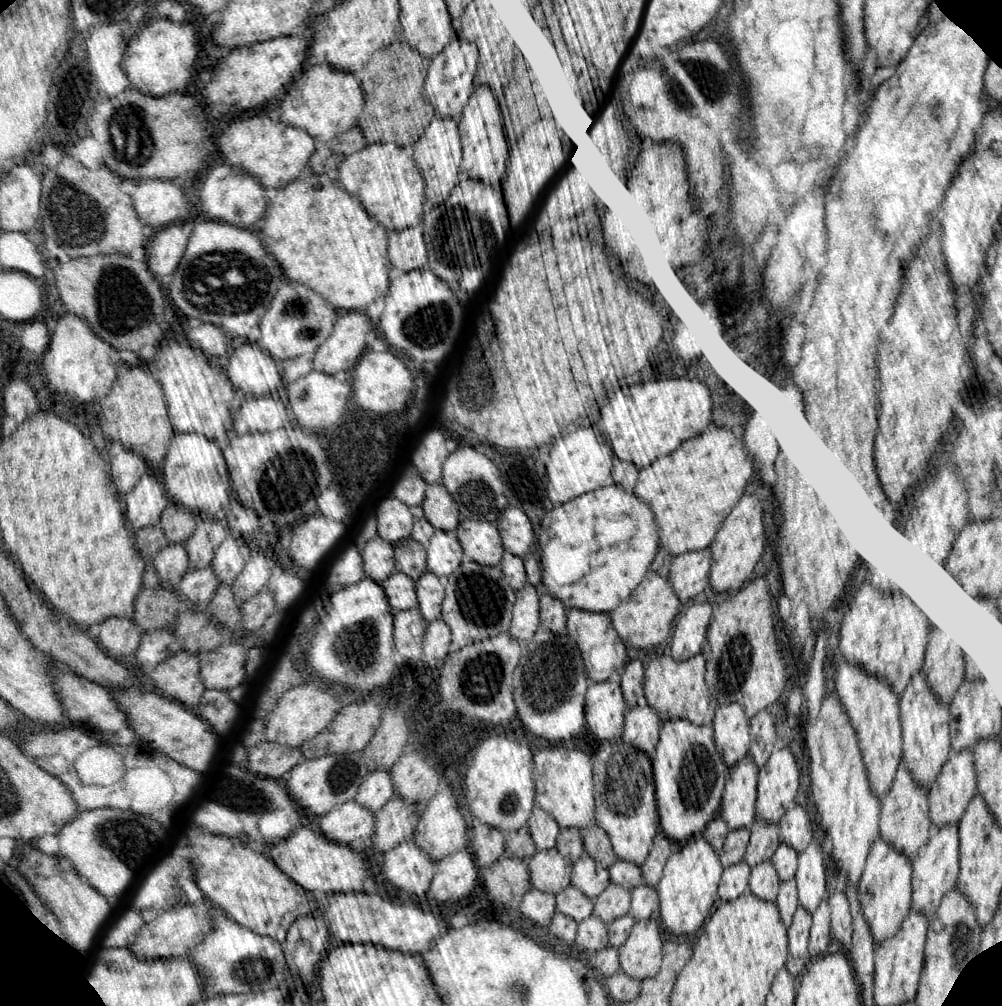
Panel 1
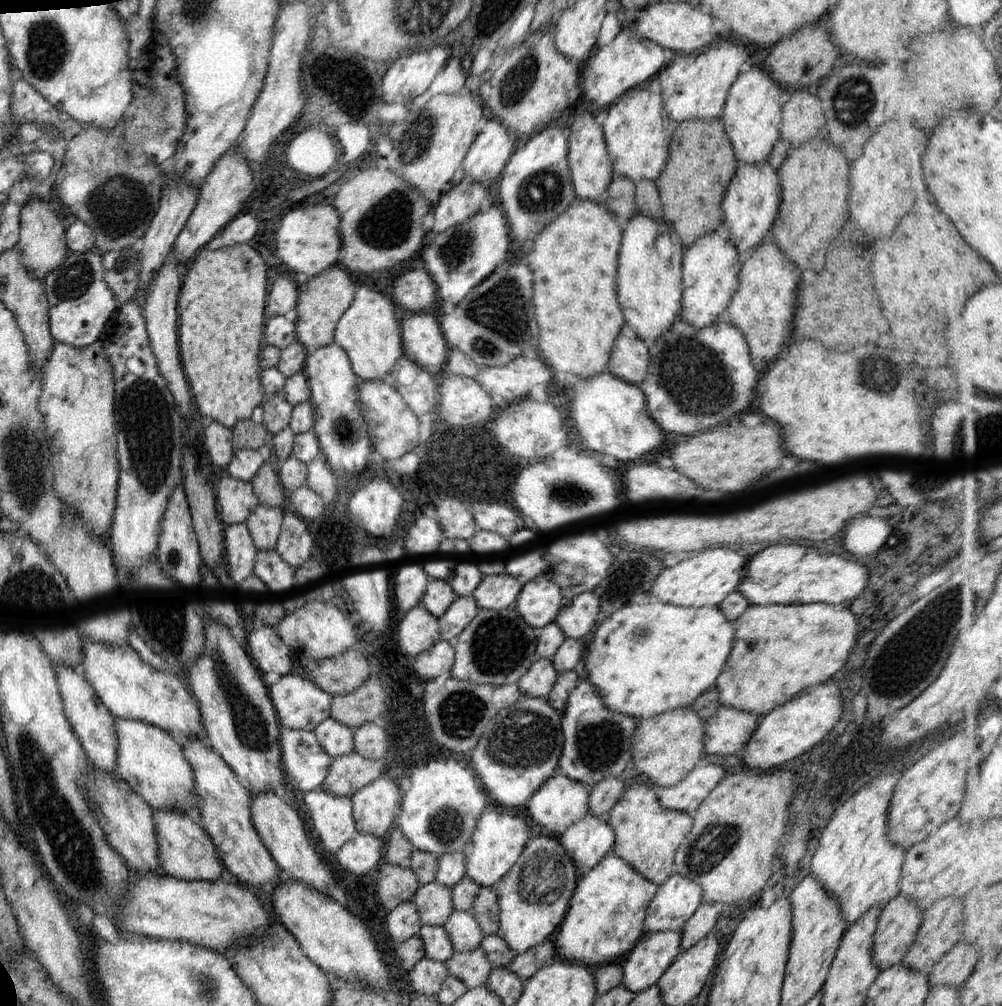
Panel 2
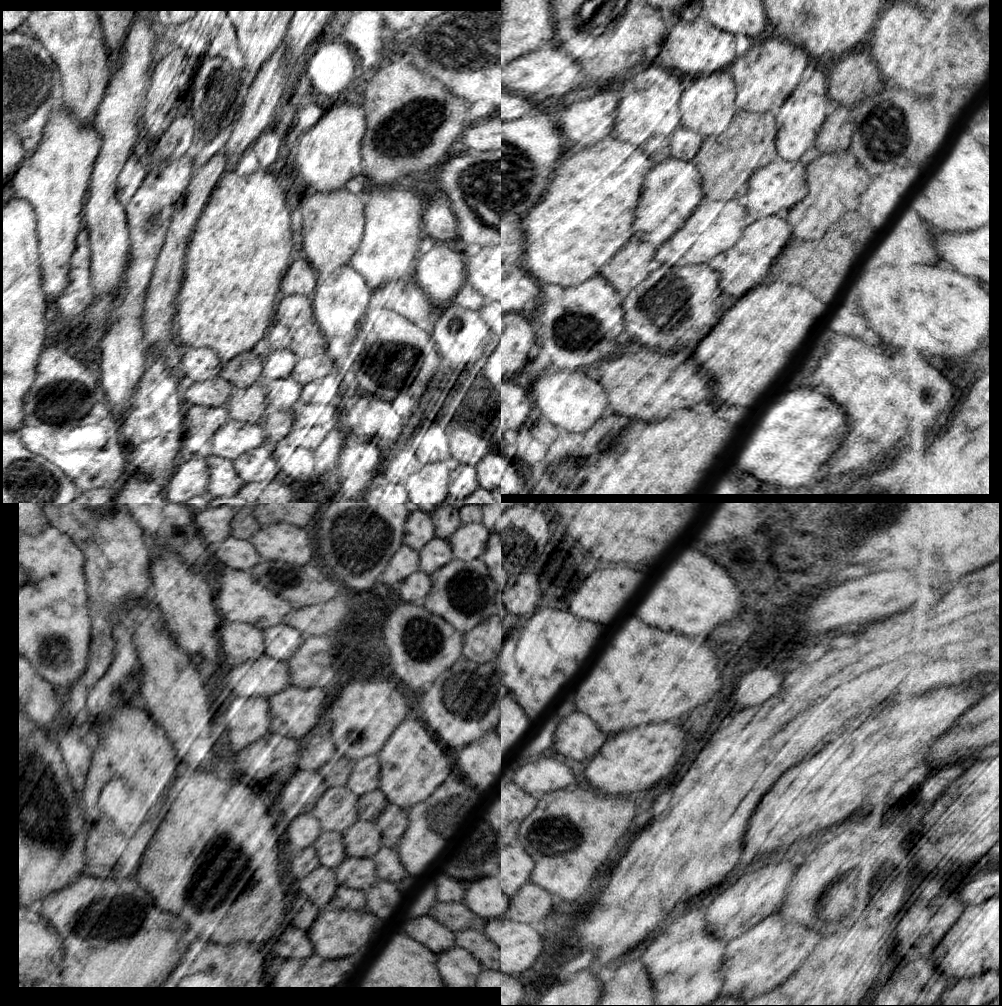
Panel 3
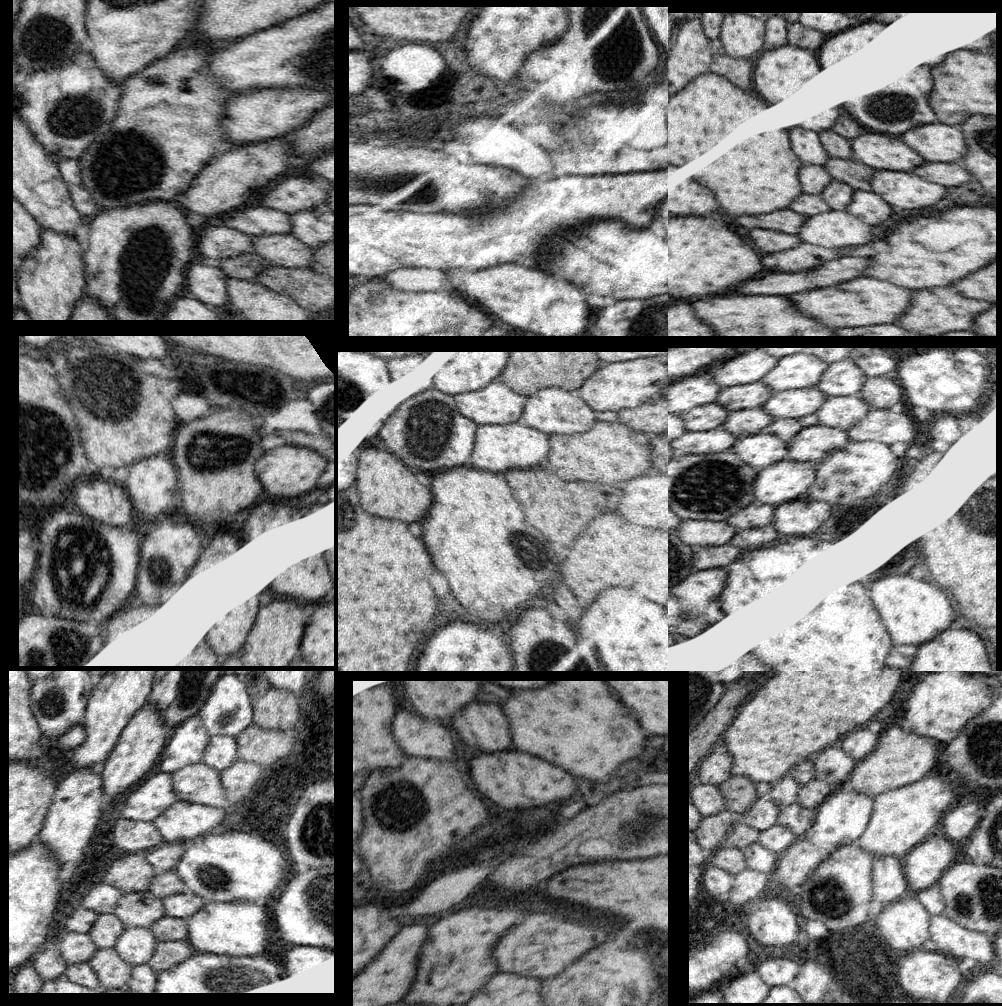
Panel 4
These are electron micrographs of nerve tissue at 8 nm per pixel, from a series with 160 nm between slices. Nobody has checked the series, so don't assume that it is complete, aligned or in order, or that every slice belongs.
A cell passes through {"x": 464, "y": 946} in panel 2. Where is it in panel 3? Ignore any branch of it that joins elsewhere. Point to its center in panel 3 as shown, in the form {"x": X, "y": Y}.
{"x": 364, "y": 839}

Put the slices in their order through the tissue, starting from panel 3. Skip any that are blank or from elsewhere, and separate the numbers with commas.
3, 1, 4, 2

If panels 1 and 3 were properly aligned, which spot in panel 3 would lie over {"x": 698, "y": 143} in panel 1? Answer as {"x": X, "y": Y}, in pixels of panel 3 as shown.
{"x": 889, "y": 438}

